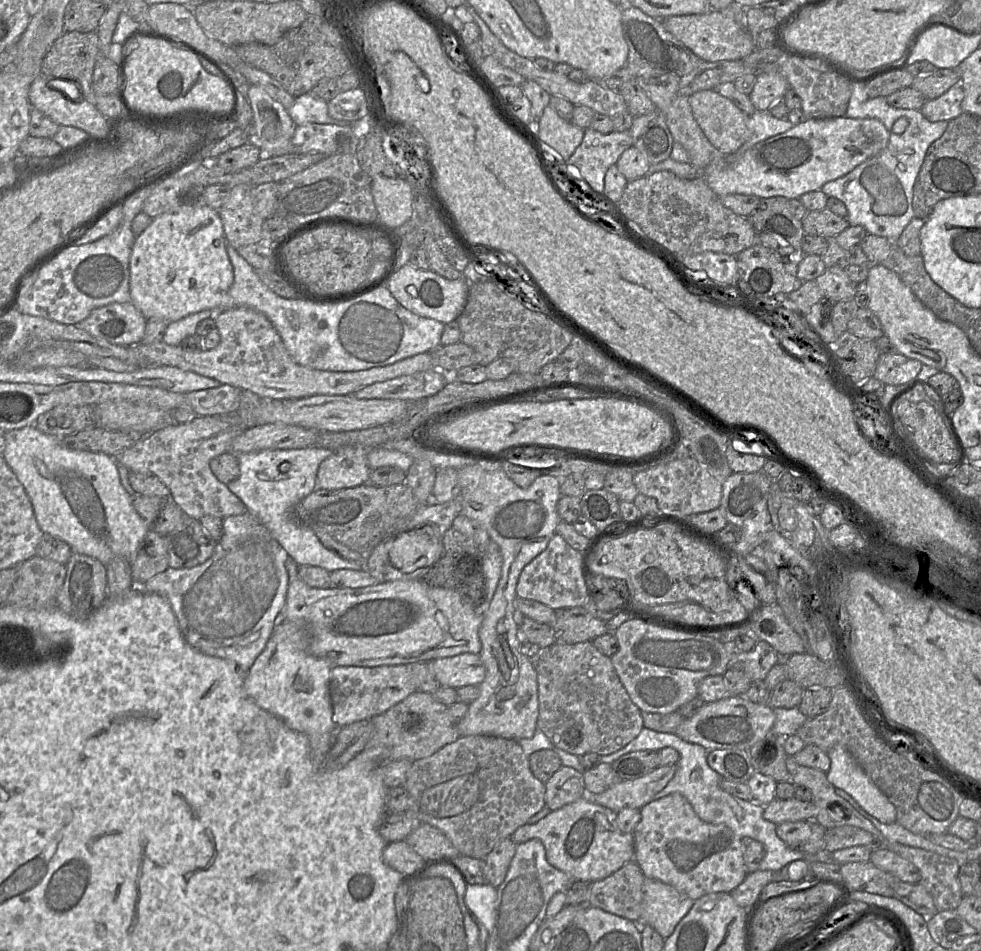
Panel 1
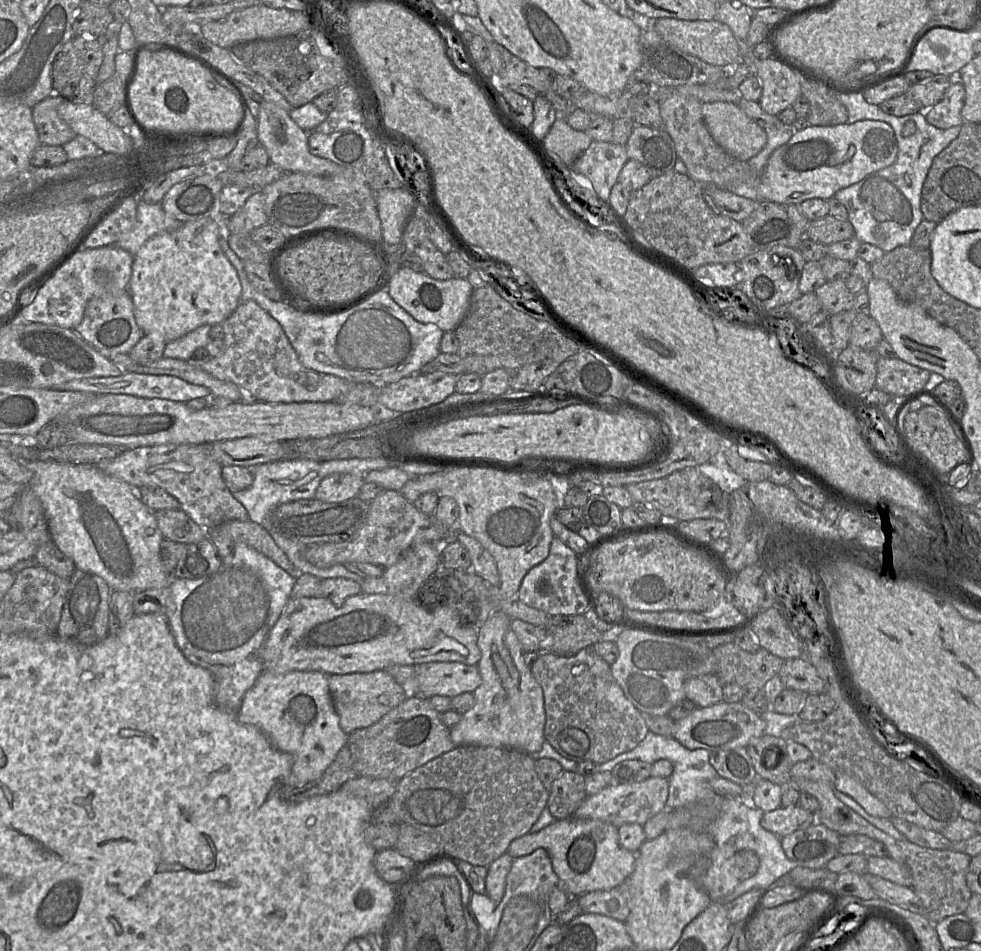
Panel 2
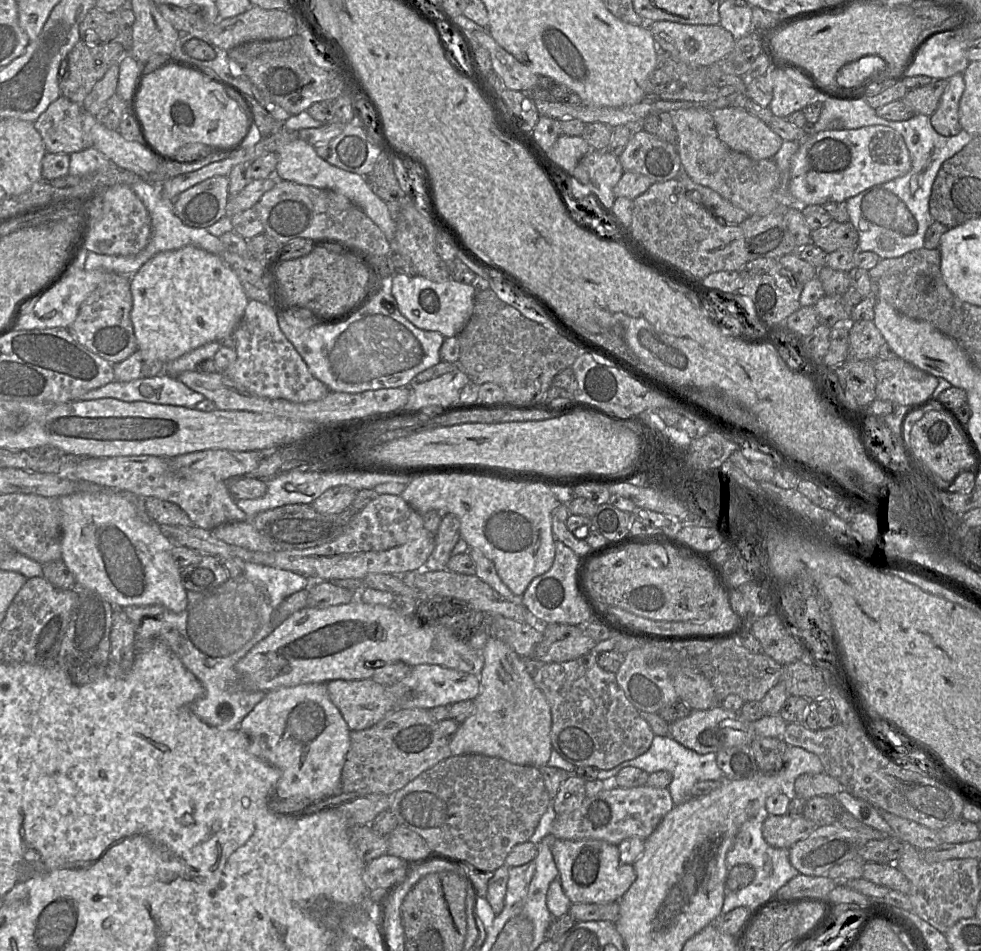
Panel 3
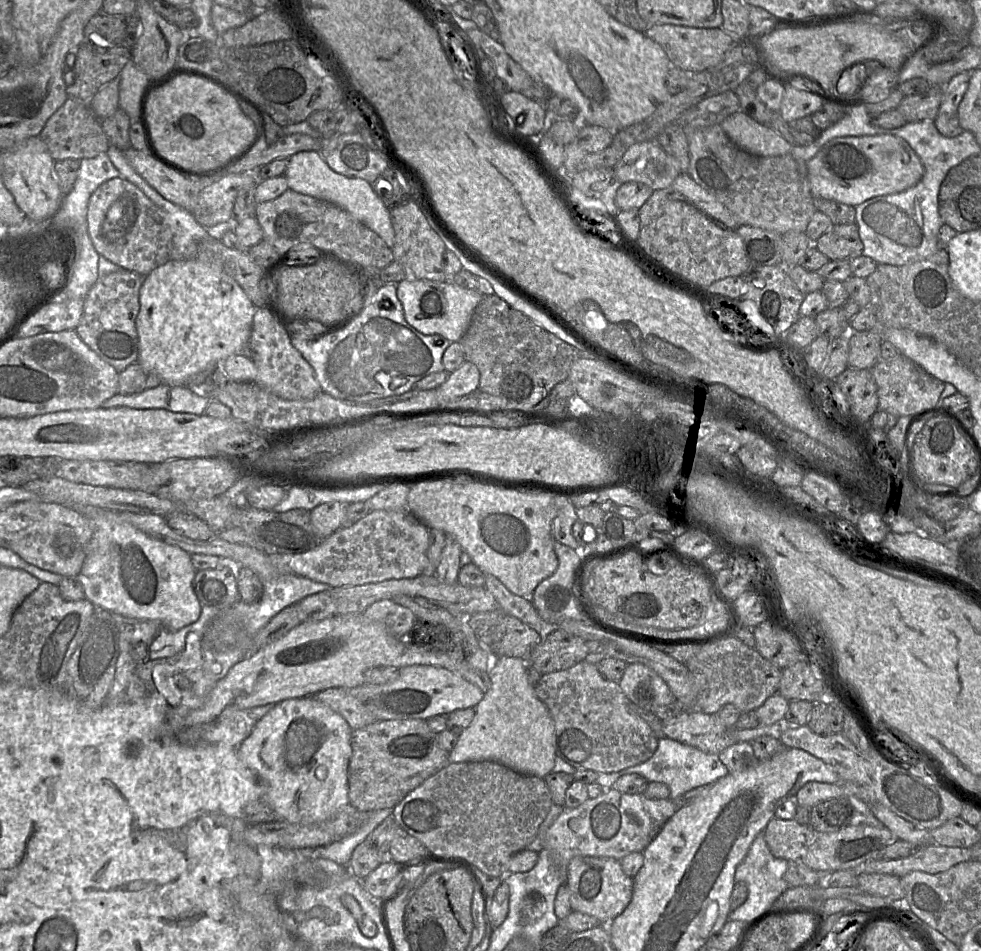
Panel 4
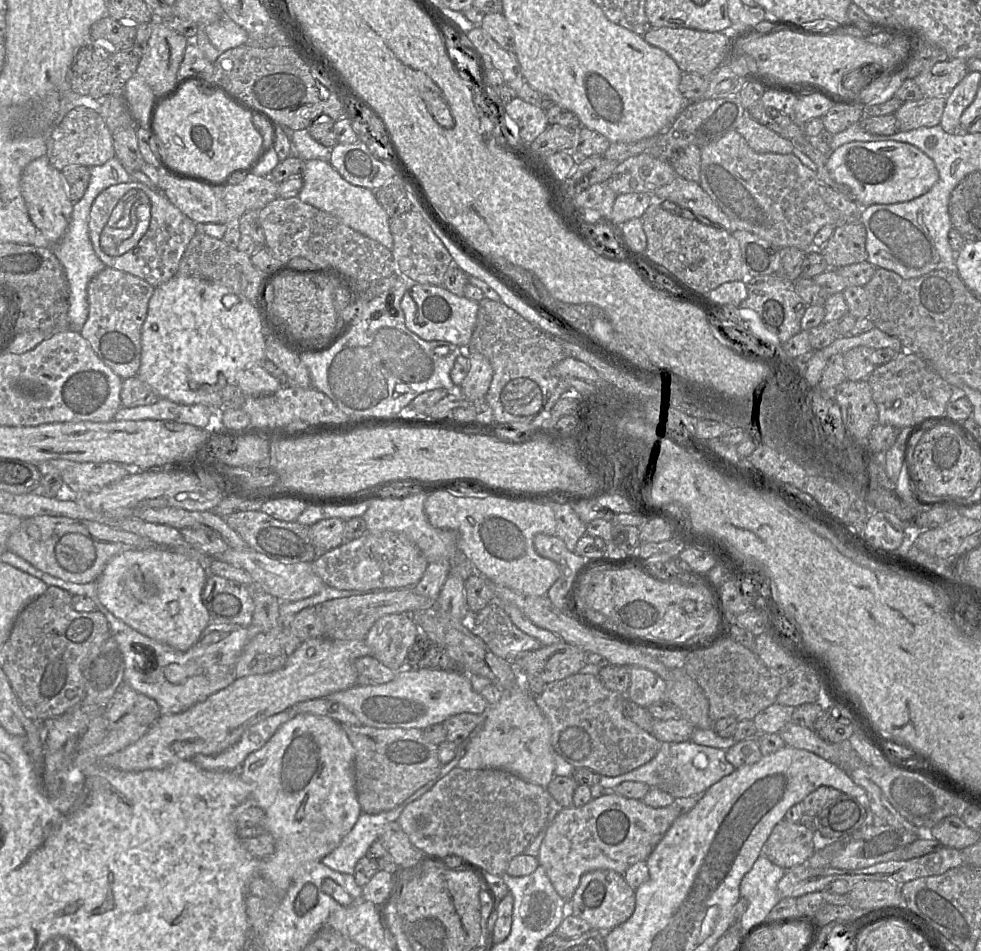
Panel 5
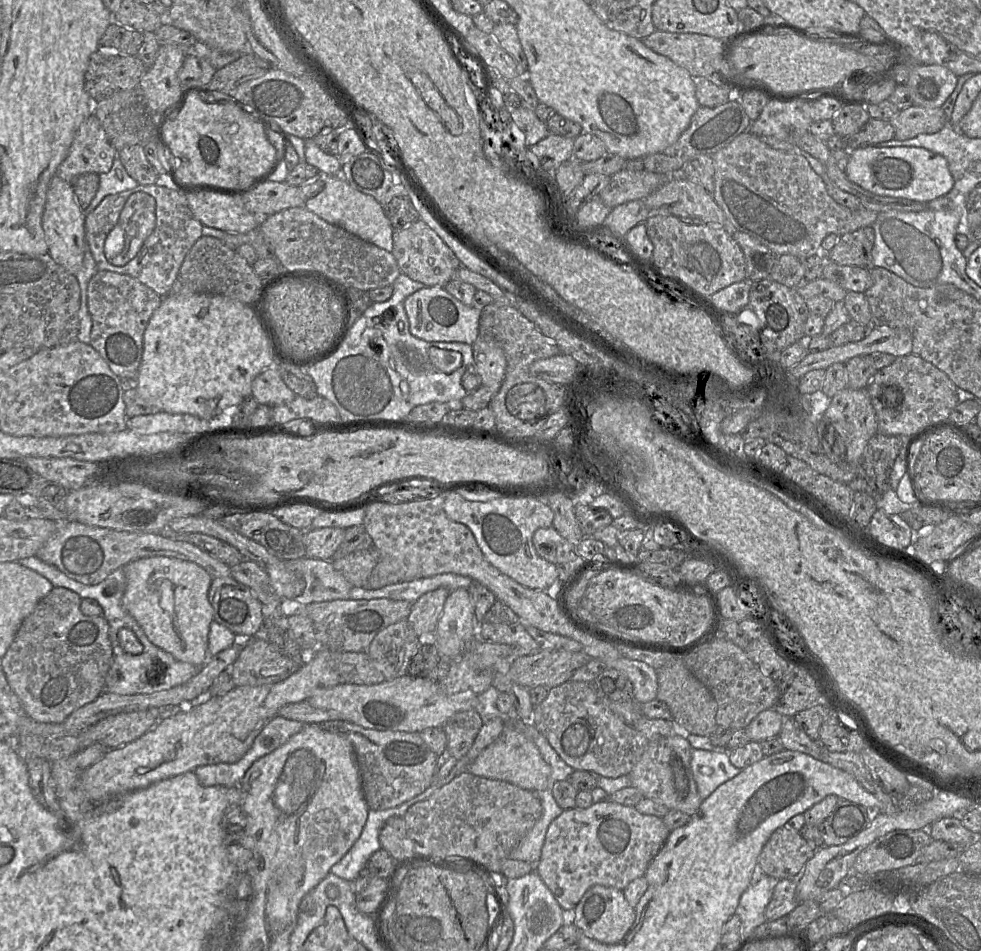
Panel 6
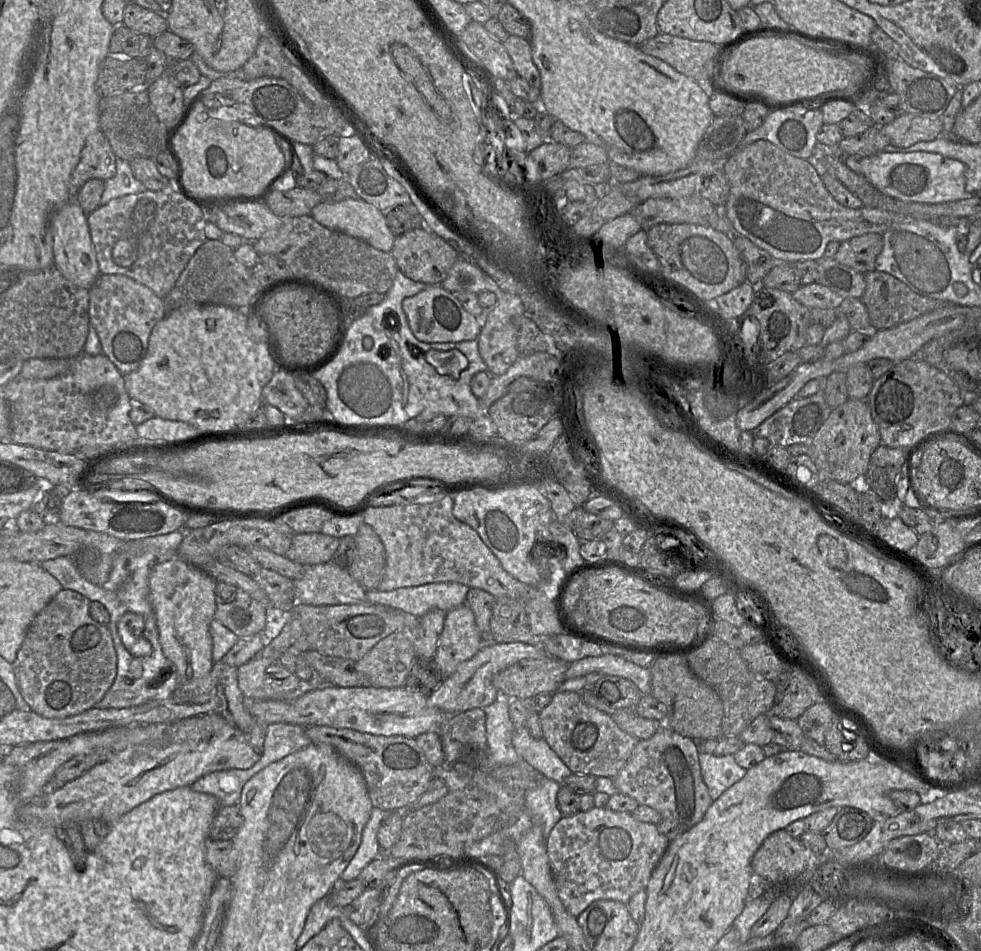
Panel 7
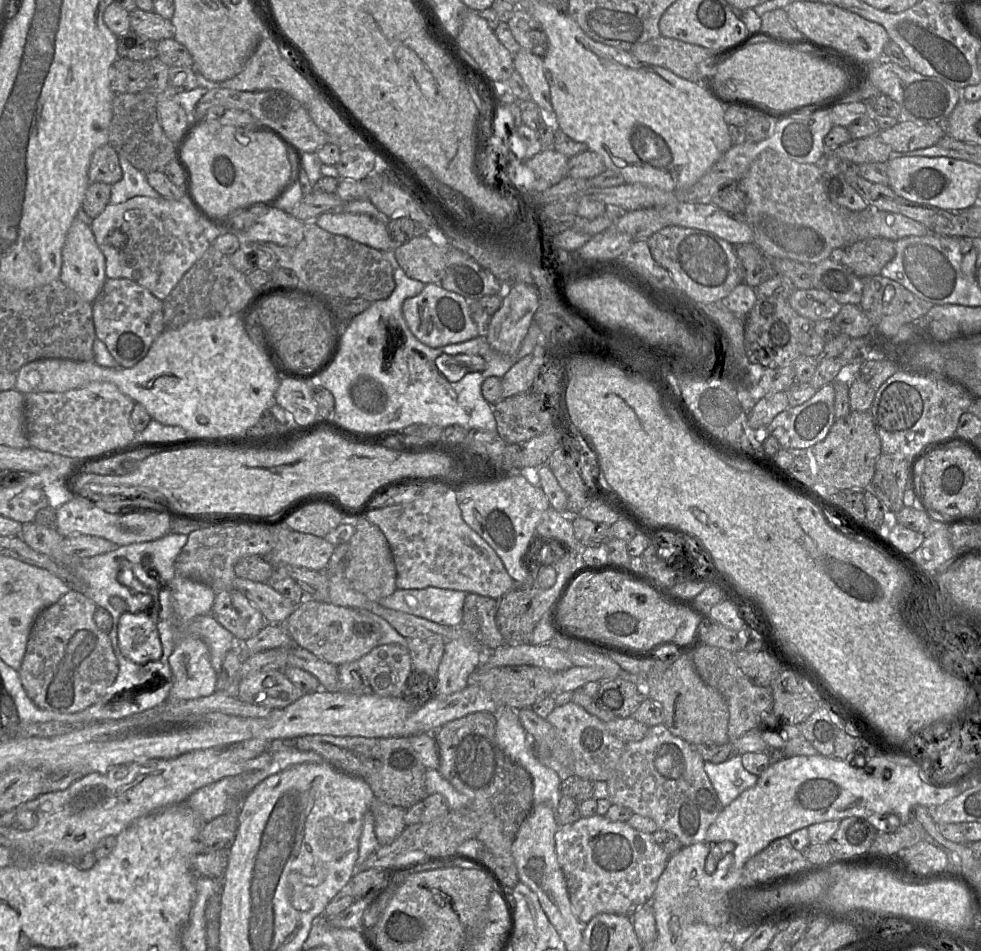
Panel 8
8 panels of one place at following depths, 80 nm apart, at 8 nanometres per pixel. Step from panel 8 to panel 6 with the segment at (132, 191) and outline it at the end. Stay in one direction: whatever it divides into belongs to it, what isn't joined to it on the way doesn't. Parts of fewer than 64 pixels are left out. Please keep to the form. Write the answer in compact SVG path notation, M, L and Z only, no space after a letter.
M117 151L112 168L107 173L99 174L99 180L97 193L90 205L84 210L85 216L91 213L107 195L130 190L139 185L126 171L117 156Z

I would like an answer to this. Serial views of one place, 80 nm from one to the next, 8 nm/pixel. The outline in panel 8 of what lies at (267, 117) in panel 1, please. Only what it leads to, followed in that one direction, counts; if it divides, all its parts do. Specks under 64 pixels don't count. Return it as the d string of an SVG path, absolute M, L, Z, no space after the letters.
M349 212L322 213L316 224L333 234L342 235L379 251L395 249L398 245L389 234L388 226L364 214Z

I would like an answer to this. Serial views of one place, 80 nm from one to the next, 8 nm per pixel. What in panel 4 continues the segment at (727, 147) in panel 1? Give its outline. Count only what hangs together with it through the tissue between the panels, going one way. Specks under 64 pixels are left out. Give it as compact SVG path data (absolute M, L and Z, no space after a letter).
M742 110L726 117L721 128L741 150L763 157L783 156L792 145L772 128L757 122Z

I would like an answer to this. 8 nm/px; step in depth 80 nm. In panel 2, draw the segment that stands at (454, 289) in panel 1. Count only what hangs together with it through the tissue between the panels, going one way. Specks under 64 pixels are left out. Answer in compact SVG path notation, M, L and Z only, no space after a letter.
M400 267L390 275L388 286L392 299L415 320L424 324L435 324L443 332L455 331L460 325L468 313L473 290L466 278L438 280L408 267Z

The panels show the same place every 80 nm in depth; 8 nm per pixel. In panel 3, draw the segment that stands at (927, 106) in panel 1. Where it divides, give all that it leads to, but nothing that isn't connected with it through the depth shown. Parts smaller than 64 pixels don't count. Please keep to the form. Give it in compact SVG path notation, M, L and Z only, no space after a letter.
M957 73L947 79L947 87L930 121L937 133L943 136L955 136L962 127L959 121L959 104L965 89L963 73Z

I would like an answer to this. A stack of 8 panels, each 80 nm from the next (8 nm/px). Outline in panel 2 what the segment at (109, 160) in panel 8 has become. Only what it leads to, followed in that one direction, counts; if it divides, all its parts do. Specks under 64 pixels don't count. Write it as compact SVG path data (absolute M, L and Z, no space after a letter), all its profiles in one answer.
M50 96L32 108L33 122L44 145L63 146L77 135L58 115L57 104L60 100L60 96Z

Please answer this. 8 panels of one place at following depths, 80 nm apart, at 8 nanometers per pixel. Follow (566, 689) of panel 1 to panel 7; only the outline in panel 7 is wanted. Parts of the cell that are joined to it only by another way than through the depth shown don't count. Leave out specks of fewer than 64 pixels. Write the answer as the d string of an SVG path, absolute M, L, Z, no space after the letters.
M559 692L539 712L543 739L573 774L614 778L630 758L639 742L621 730L604 712L586 704L579 693Z

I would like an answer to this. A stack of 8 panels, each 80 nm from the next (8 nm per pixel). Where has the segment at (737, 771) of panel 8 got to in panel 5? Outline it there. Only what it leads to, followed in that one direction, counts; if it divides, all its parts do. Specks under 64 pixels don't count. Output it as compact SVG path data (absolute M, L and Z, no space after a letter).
M692 741L670 743L672 768L679 776L674 799L703 795L712 785L736 769L725 758L725 750Z

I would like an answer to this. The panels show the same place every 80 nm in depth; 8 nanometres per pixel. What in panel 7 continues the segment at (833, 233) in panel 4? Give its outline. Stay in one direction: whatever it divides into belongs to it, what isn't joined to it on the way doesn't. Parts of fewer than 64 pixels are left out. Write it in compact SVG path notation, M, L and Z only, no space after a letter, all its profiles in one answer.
M867 233L840 242L834 260L865 274L875 270L875 261L882 249L882 235Z

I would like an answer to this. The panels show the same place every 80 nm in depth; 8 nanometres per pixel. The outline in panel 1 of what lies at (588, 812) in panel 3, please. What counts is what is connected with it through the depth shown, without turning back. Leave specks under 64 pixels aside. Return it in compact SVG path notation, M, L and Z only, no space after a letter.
M677 764L670 766L658 766L652 772L643 777L634 780L621 781L604 792L596 795L587 795L587 797L591 802L604 806L616 813L626 807L641 809L649 802L656 799L656 795L667 786L669 781L675 775L676 770Z

